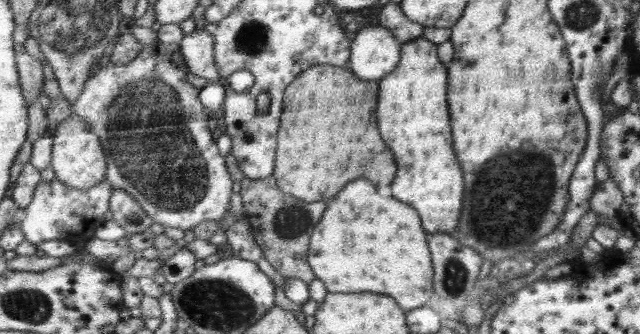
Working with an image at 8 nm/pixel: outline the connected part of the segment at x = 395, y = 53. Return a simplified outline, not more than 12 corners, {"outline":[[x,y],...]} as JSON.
{"outline":[[387,27],[355,33],[348,66],[378,82],[401,62],[404,46]]}

